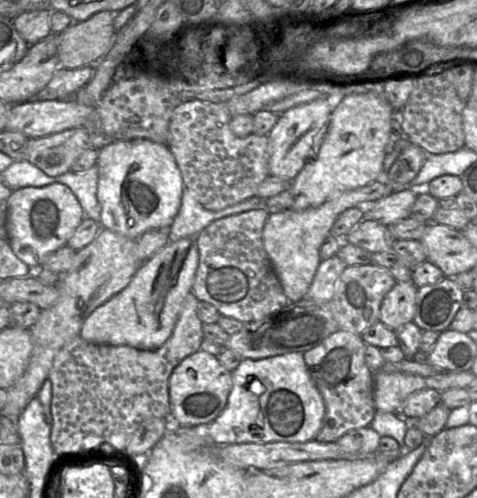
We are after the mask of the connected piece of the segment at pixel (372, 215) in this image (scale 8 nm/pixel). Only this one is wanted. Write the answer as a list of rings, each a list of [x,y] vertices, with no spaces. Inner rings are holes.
[[[410,189],[393,192],[371,205],[365,207],[365,218],[389,226],[410,217],[411,209],[417,195]]]

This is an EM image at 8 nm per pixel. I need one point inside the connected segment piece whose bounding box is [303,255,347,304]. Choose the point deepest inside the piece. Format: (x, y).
(321, 291)

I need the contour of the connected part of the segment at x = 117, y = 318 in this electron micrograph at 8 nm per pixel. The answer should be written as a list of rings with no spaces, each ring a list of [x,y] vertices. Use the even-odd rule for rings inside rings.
[[[196,237],[169,242],[151,258],[144,261],[129,284],[101,306],[83,322],[80,336],[83,340],[100,345],[126,345],[140,350],[155,350],[171,336],[182,310],[183,302],[191,292],[199,262]]]

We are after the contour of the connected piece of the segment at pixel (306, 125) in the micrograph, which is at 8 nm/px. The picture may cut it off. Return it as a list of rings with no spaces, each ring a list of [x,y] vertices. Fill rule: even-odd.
[[[319,98],[307,104],[288,109],[278,116],[268,136],[269,172],[271,176],[293,181],[309,160],[326,129],[332,113],[331,98]]]

